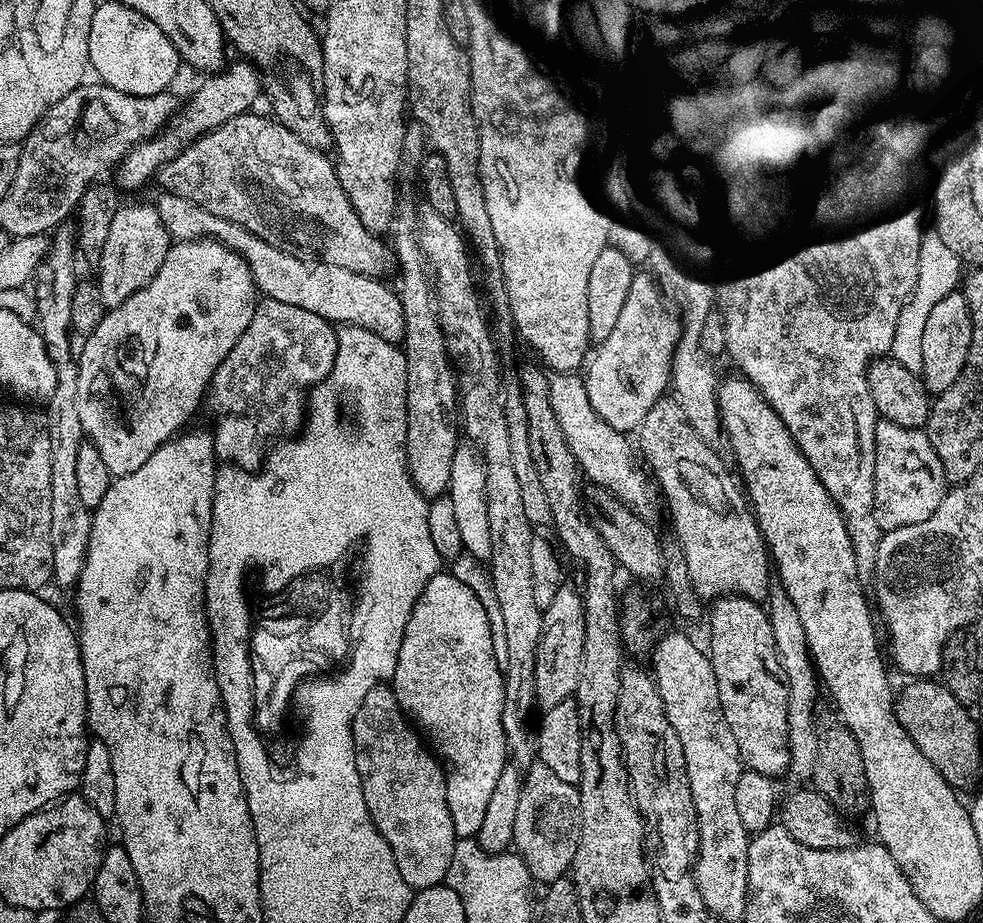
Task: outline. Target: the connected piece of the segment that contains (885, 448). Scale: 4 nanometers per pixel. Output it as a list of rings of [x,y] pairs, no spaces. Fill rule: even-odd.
[[[883,418],[876,421],[874,480],[876,517],[881,533],[926,522],[926,518],[938,510],[944,501],[944,493],[950,488],[950,481],[932,445],[931,435],[924,430],[902,428]]]

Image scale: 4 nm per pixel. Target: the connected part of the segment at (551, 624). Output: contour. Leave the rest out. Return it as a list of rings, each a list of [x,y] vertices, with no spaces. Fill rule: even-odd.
[[[561,586],[554,594],[554,602],[542,609],[544,621],[538,642],[538,654],[534,662],[534,694],[536,708],[547,710],[558,706],[558,702],[573,699],[582,674],[582,646],[586,643],[586,618],[584,597],[568,586]]]

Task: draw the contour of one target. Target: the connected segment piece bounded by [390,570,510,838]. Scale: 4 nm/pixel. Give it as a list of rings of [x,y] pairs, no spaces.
[[[441,570],[437,572],[434,578],[430,578],[426,590],[422,590],[422,594],[410,614],[410,622],[406,622],[406,634],[402,638],[402,650],[398,650],[398,666],[394,666],[390,687],[396,695],[396,701],[400,704],[400,711],[423,733],[431,751],[442,761],[444,777],[446,778],[446,802],[450,806],[450,818],[454,822],[457,837],[479,837],[482,822],[486,819],[487,806],[489,806],[491,796],[494,795],[494,786],[497,785],[498,778],[502,775],[504,765],[510,760],[508,739],[502,726],[504,674],[501,661],[494,654],[494,638],[490,634],[490,622],[486,622],[486,610],[482,610],[482,602],[478,602],[478,594],[474,594],[474,590],[470,590],[470,586],[466,586],[466,582],[458,582],[458,578],[454,578],[451,571]]]

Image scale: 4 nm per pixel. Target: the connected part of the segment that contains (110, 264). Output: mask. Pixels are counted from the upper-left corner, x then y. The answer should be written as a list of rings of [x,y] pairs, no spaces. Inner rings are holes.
[[[125,203],[119,208],[114,214],[110,235],[106,237],[106,246],[98,261],[98,283],[105,309],[119,308],[122,302],[126,302],[126,298],[142,290],[142,286],[146,286],[154,274],[158,274],[169,247],[168,231],[155,207]]]

